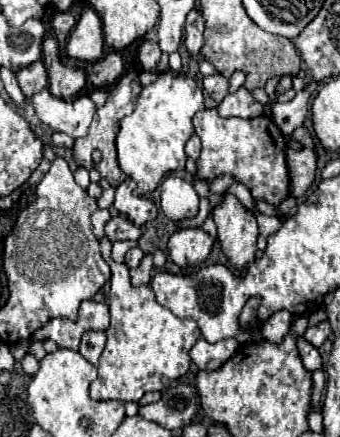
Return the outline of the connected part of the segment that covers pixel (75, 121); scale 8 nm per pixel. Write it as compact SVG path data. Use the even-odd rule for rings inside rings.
M47 88L35 94L31 100L37 116L43 120L45 126L57 132L65 132L71 138L81 138L87 134L97 110L89 96L75 96L63 100L55 98Z

